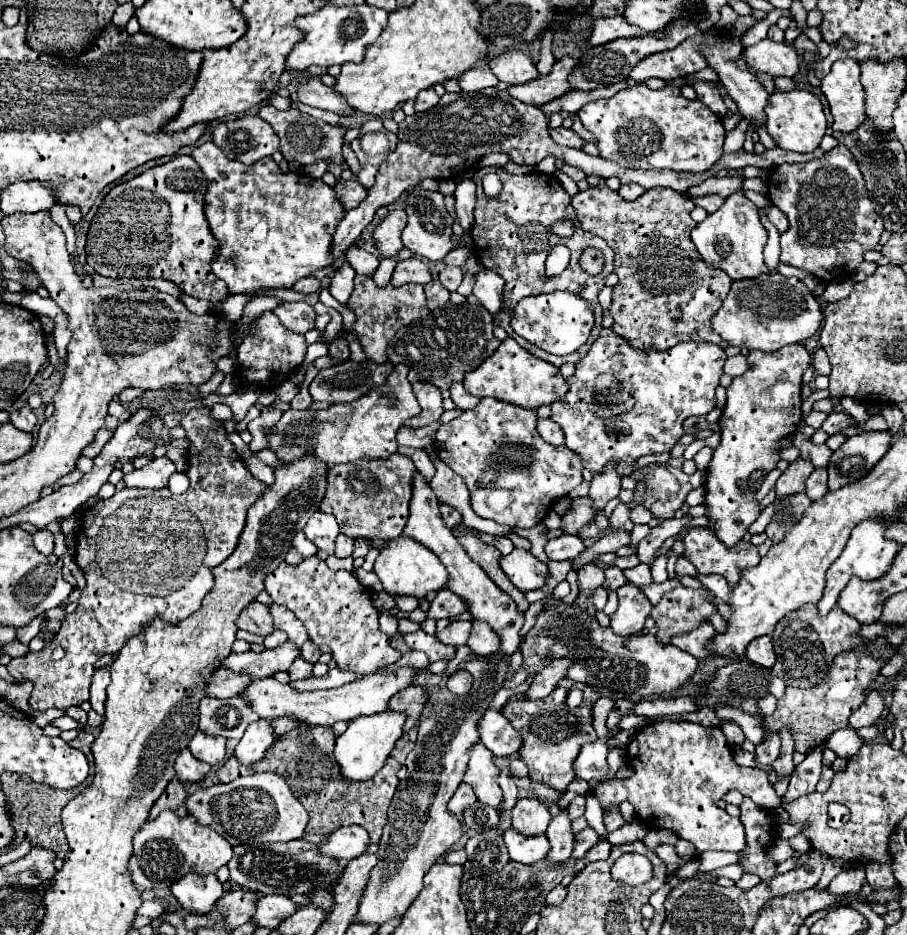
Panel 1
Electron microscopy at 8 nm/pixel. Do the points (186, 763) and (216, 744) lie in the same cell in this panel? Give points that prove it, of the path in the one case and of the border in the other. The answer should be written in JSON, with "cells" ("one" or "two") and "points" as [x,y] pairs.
{"cells":"two","points":[[188,747],[198,760],[211,764],[214,768]]}

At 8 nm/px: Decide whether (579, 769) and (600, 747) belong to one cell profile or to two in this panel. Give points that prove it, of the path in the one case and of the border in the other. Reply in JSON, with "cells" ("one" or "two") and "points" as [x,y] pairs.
{"cells":"one","points":[[589,758]]}

